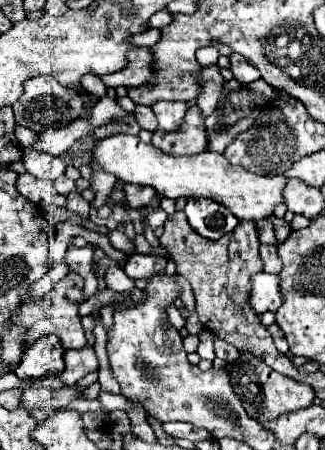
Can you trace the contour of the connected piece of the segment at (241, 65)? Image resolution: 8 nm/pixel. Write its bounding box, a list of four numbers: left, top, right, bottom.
[230,54,260,84]

